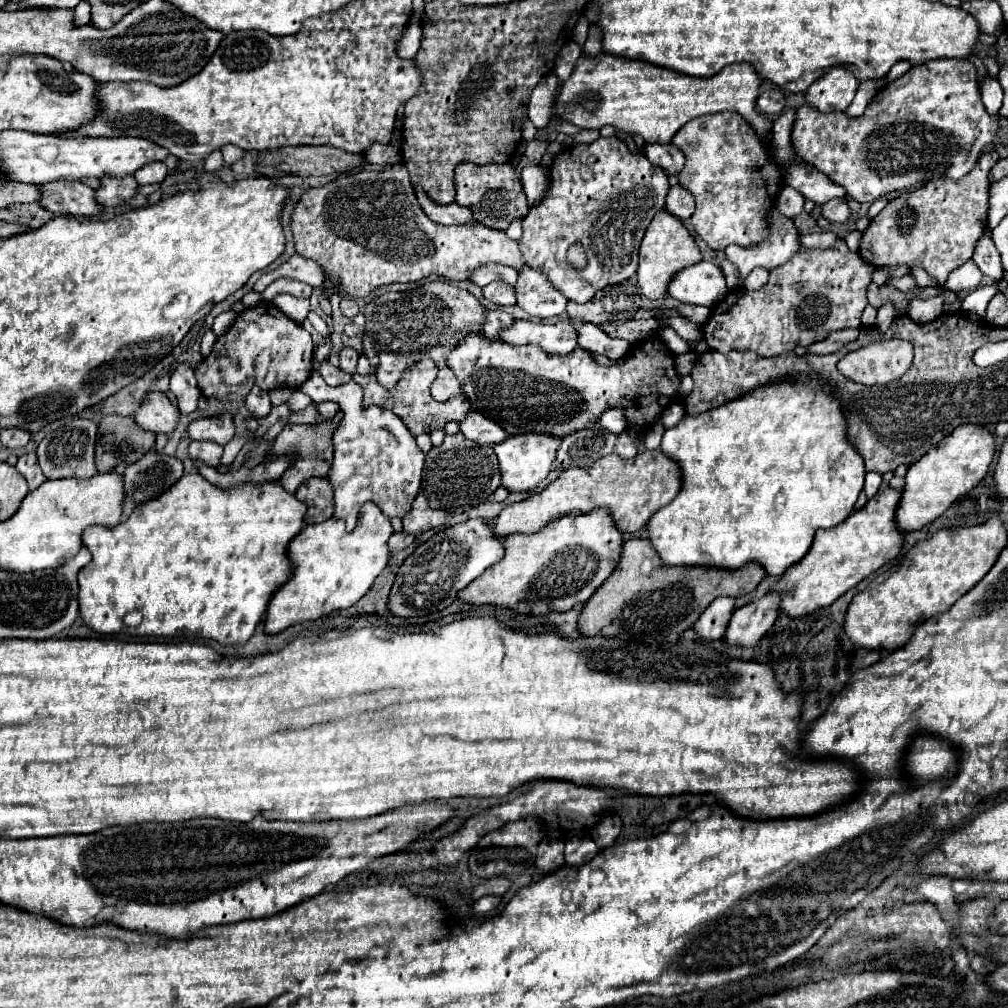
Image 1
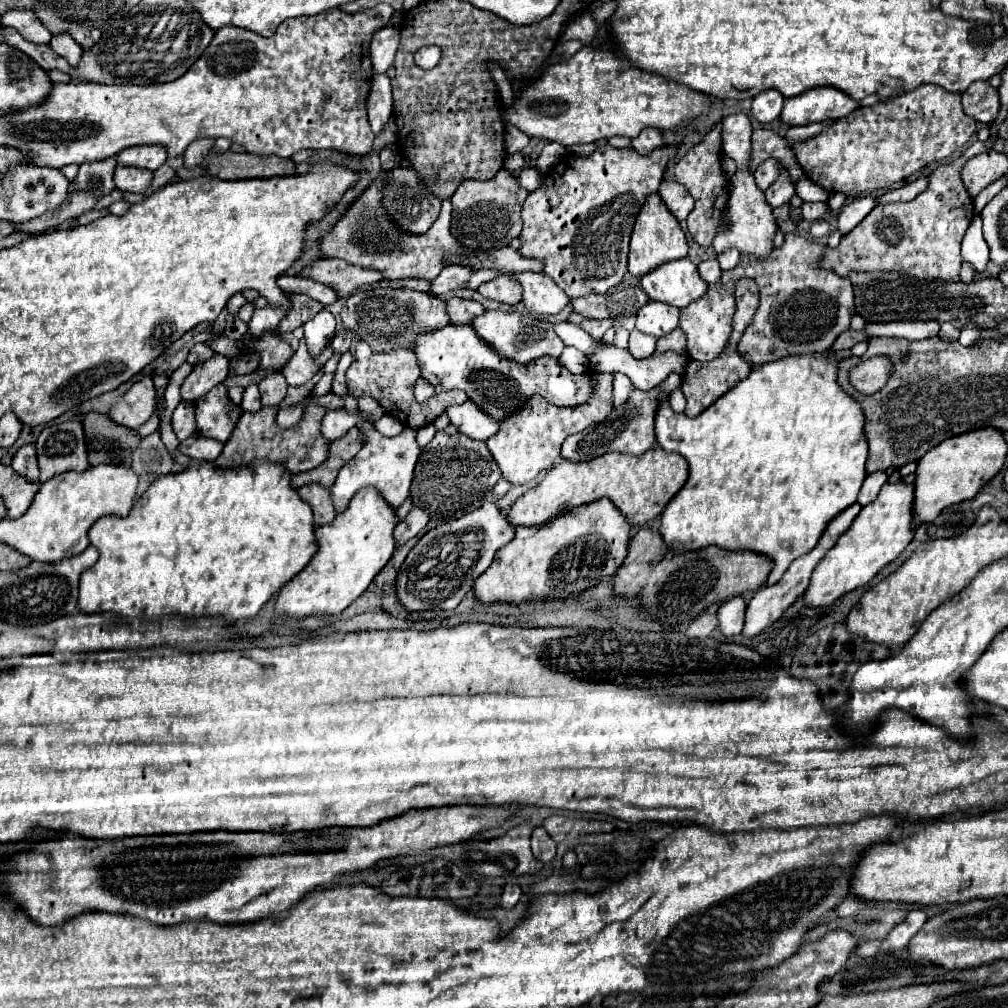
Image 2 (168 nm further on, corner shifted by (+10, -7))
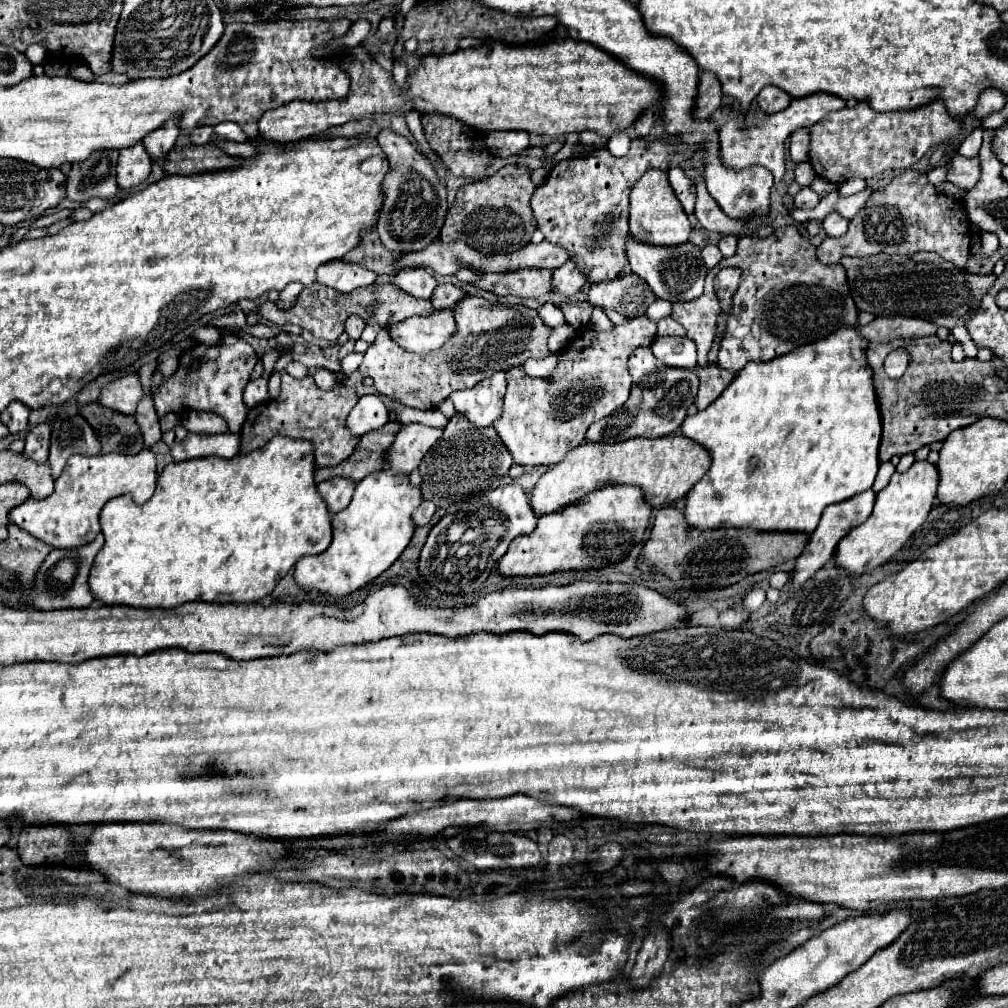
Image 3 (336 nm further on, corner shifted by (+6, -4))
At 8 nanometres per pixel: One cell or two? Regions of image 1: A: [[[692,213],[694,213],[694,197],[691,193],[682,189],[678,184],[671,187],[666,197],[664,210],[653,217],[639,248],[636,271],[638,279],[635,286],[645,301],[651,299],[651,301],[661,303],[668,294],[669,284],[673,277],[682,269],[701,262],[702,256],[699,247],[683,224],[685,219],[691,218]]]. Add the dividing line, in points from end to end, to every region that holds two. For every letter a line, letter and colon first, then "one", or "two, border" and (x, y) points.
A: two, border (664, 211), (669, 212), (682, 222)

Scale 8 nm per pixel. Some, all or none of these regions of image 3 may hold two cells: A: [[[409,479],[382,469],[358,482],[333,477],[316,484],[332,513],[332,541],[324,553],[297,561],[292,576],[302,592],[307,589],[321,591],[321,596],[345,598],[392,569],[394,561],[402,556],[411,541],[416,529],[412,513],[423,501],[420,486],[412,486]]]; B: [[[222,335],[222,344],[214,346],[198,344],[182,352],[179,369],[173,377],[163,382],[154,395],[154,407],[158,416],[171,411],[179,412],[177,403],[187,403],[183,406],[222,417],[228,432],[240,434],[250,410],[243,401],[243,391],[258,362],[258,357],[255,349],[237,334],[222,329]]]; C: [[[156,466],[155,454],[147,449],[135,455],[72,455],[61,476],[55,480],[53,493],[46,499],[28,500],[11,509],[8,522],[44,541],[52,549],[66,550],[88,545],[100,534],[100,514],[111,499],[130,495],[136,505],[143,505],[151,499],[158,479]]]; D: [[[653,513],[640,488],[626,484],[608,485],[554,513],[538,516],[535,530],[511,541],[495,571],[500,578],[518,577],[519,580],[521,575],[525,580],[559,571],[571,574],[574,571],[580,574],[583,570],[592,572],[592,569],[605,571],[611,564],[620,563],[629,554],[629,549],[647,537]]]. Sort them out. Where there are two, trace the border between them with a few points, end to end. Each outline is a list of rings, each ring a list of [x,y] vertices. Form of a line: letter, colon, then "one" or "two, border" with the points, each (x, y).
A: two, border (356, 482), (348, 505), (332, 514)
B: one
C: one
D: one

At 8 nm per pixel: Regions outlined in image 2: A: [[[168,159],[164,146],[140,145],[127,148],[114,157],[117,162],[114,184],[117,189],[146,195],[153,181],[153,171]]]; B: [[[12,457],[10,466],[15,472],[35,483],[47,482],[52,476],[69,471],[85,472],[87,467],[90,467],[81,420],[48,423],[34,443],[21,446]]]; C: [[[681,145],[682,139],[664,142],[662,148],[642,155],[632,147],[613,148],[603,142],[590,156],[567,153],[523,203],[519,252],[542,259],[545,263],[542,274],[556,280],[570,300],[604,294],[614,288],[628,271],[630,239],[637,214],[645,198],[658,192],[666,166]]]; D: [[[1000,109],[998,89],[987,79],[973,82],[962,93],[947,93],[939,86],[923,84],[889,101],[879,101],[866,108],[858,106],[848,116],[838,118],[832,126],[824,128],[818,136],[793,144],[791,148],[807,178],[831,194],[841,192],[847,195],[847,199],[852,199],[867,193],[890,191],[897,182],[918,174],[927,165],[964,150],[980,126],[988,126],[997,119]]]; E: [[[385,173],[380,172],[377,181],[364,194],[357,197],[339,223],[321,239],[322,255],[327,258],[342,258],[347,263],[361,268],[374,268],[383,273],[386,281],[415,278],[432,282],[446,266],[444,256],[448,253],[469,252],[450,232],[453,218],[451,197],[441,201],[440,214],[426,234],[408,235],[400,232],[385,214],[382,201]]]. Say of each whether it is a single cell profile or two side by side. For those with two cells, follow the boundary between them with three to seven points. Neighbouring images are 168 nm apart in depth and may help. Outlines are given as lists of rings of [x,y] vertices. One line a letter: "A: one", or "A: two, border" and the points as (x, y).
A: two, border (117, 165), (119, 163), (135, 165), (152, 171)
B: two, border (34, 442), (39, 468), (38, 482)
C: one
D: two, border (961, 93), (962, 108), (979, 126)
E: one

